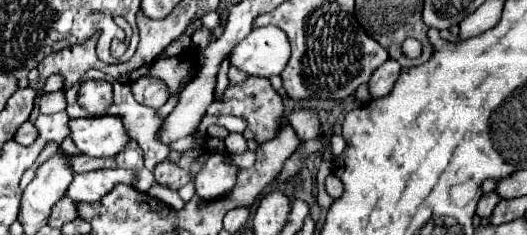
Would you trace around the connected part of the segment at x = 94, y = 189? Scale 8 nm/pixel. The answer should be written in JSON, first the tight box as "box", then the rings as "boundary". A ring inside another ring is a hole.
{"box":[67,168,137,202],"boundary":[[[123,168],[75,174],[71,186],[67,188],[67,196],[73,198],[75,202],[97,202],[117,184],[135,186],[135,178],[137,174],[133,170],[123,170]]]}

